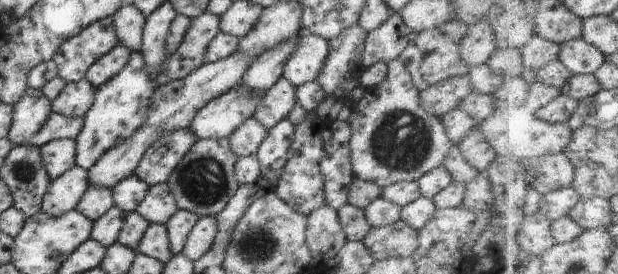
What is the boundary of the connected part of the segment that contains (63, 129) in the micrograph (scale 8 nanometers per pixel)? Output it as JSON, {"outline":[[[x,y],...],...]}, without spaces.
{"outline":[[[52,112],[48,121],[42,125],[42,129],[30,137],[23,145],[33,145],[41,148],[52,140],[68,138],[75,140],[78,137],[83,125],[81,117],[66,117]]]}

